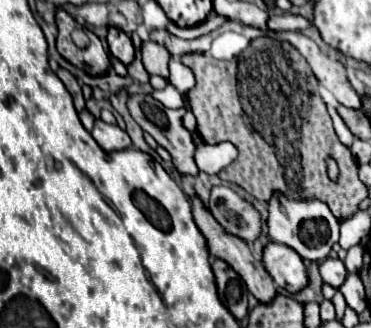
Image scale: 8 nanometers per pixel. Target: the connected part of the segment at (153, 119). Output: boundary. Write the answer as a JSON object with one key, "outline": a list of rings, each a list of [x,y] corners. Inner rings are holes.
{"outline":[[[134,93],[132,95],[132,109],[128,109],[132,119],[144,129],[148,131],[158,145],[166,147],[168,153],[172,155],[172,163],[174,167],[182,173],[182,175],[196,175],[198,173],[198,167],[194,163],[194,149],[196,149],[196,143],[192,139],[192,135],[182,127],[182,121],[180,117],[184,115],[184,109],[178,109],[178,111],[172,111],[172,109],[166,109],[160,101],[156,101],[152,95],[148,93]]]}

